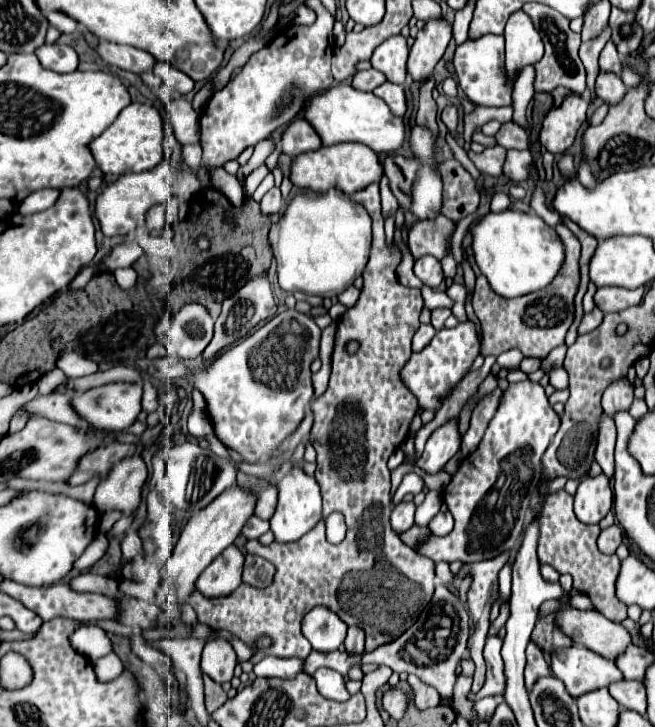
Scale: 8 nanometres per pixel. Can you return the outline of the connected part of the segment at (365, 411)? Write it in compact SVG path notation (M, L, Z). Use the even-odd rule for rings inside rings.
M374 182L360 192L354 192L350 198L362 204L372 218L372 248L362 272L364 286L360 290L360 298L338 318L338 338L332 356L328 390L312 400L314 426L310 432L310 442L318 452L318 468L314 472L314 478L320 484L322 492L322 520L296 542L272 542L268 546L262 546L258 540L248 540L246 550L250 554L266 558L276 568L270 586L254 588L250 584L242 584L226 598L206 598L198 590L192 590L192 596L188 598L188 604L196 610L198 620L212 626L214 630L228 630L246 644L254 642L262 634L270 636L274 644L268 654L278 658L304 658L312 651L311 644L302 634L301 622L304 614L316 606L326 606L328 610L336 612L340 620L344 620L348 626L362 628L366 634L366 652L372 652L378 646L384 646L396 640L402 632L406 632L416 622L422 608L432 600L434 592L434 562L426 556L412 552L412 548L408 548L390 528L390 470L386 468L388 456L408 438L410 422L418 410L416 396L406 390L406 386L398 380L398 372L412 354L410 340L420 326L418 318L422 310L422 296L420 290L402 286L398 282L396 268L402 260L402 252L396 242L394 246L386 244L378 184ZM348 340L358 340L360 344L354 354L346 350ZM332 512L342 512L348 526L346 538L340 544L330 544L326 540L324 516L330 516Z

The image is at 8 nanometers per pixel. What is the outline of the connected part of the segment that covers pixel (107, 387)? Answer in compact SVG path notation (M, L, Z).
M104 384L72 396L74 410L92 426L120 432L134 424L142 406L142 386Z

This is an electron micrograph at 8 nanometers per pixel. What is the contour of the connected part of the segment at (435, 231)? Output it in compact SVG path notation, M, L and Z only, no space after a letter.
M442 216L440 220L436 220L436 228L432 228L432 224L420 224L420 222L412 224L412 228L406 230L406 240L414 258L432 254L438 260L442 260L448 250L452 232L454 232L452 220Z

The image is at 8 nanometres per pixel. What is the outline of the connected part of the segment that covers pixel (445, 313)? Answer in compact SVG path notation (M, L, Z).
M434 308L434 310L432 310L432 326L434 326L436 330L440 330L450 316L452 316L450 308Z

